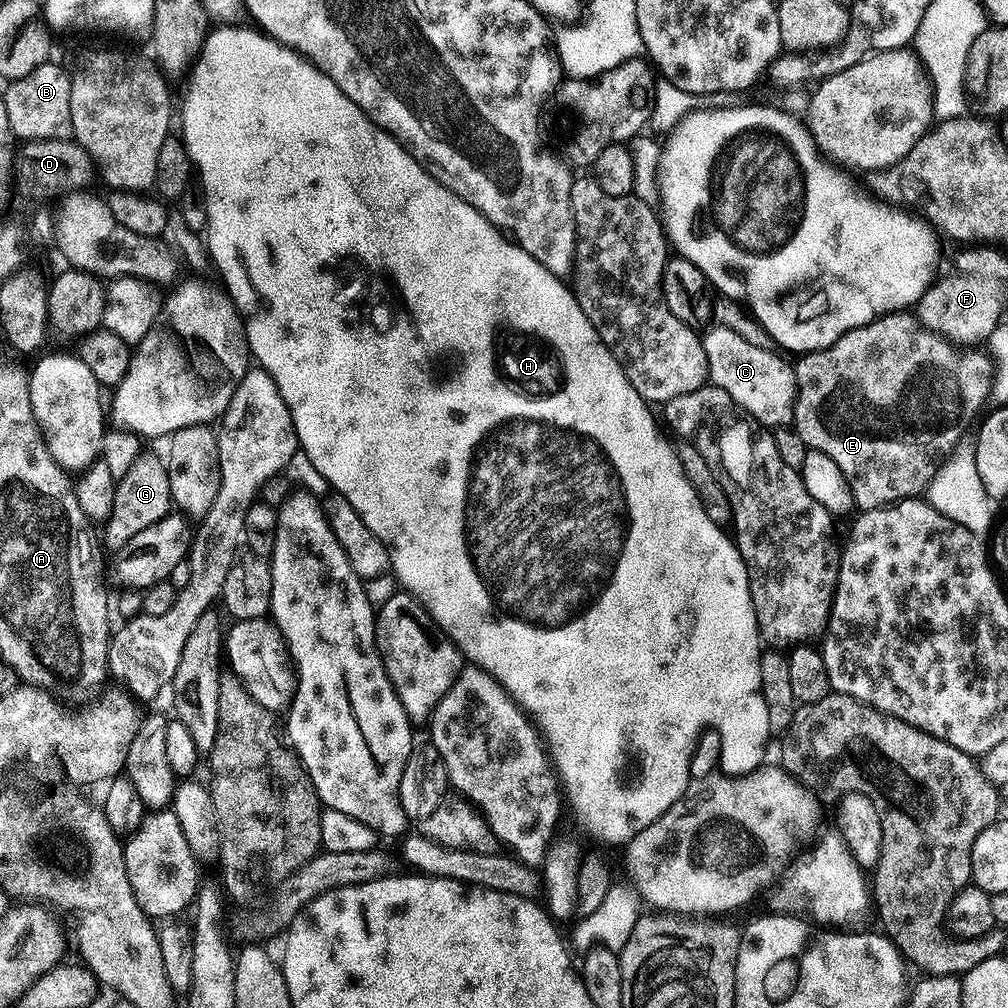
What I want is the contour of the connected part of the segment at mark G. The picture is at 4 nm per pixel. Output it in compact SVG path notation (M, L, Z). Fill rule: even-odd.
M141 454L134 462L134 466L130 466L130 470L119 480L116 485L112 509L108 512L107 520L103 521L104 544L113 554L119 553L124 549L130 542L130 538L134 538L134 534L142 534L142 530L146 530L146 526L154 526L154 522L158 522L163 516L169 515L173 511L170 478L168 477L165 461L163 459L152 461L147 456L146 454Z

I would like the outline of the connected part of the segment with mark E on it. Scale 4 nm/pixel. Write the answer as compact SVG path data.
M911 311L891 312L885 316L878 316L866 326L858 326L842 334L842 338L838 338L838 342L834 342L828 348L801 355L797 359L800 361L795 361L796 404L792 407L791 427L795 428L798 438L802 438L805 448L826 454L826 458L830 458L838 466L850 488L852 503L860 512L885 508L887 504L899 504L901 500L919 497L927 493L928 483L934 478L940 465L960 447L965 439L964 431L968 427L971 429L977 423L981 415L980 407L990 400L994 383L994 360L987 351L984 353L979 350L980 348L976 346L961 346L947 336L928 328L920 321L919 316Z

